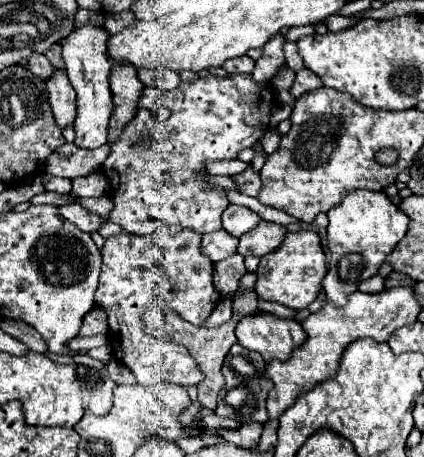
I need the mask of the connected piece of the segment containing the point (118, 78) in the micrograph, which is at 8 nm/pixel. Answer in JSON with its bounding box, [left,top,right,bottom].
[108,55,142,143]

